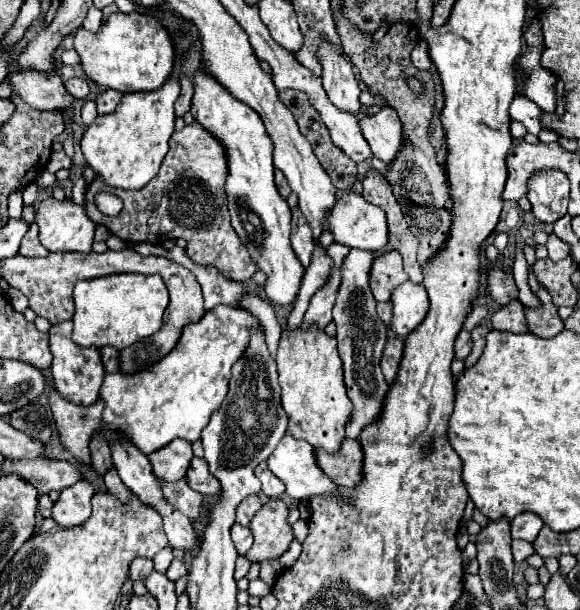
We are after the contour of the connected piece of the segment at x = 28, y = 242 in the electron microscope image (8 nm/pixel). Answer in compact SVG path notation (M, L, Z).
M36 223L30 225L28 233L24 235L24 239L22 239L22 243L20 243L20 251L18 251L18 253L24 255L24 257L44 257L44 255L50 253L48 249L44 249L44 245L40 245Z

